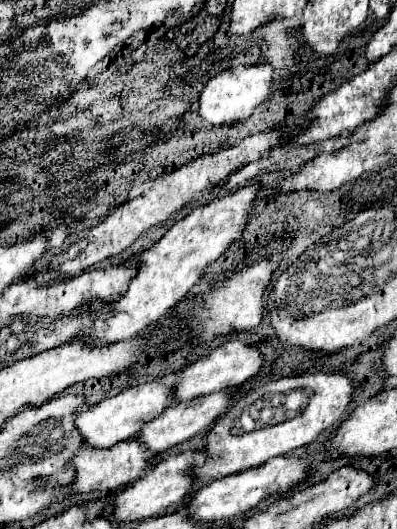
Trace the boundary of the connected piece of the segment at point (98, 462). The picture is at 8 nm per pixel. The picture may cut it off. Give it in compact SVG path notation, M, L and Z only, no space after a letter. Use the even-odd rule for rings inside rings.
M139 438L117 442L111 448L81 448L77 456L69 462L69 466L75 470L75 482L73 492L91 492L91 490L103 490L111 492L117 488L131 486L135 480L145 476L149 460L147 460L147 448Z

